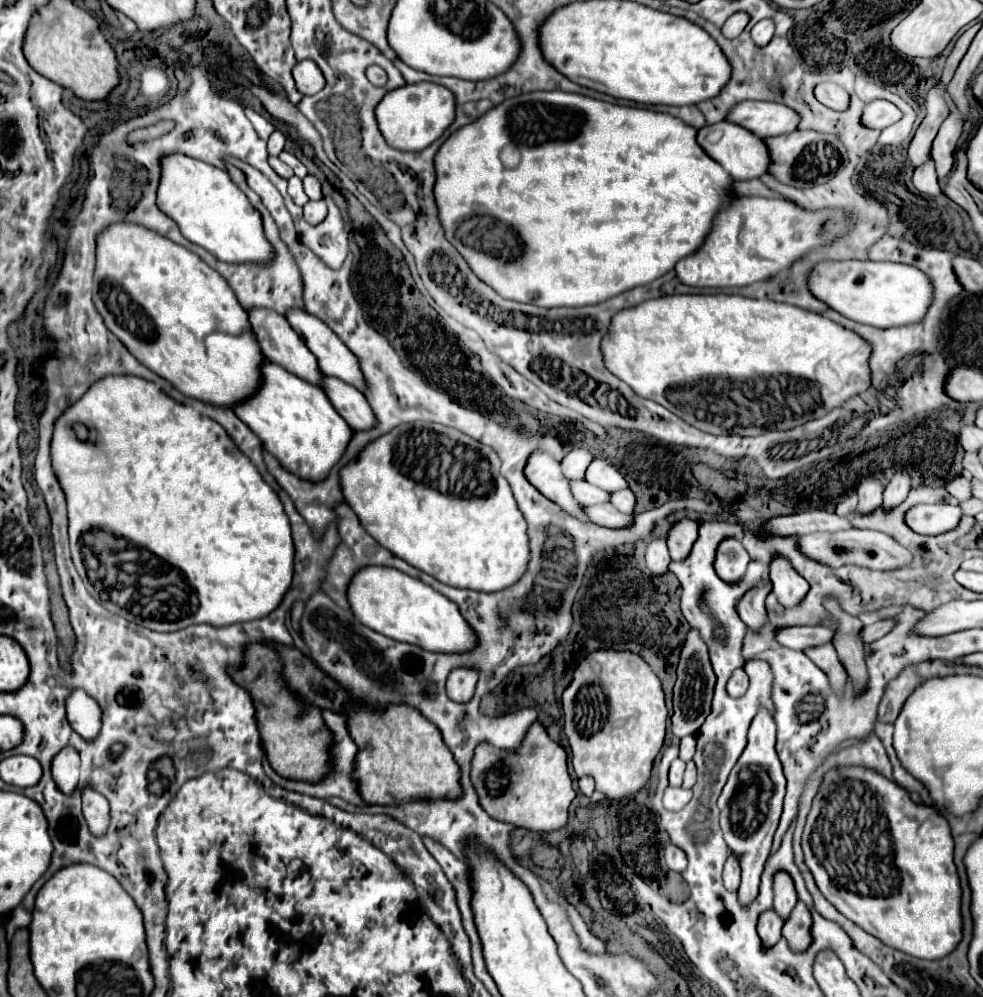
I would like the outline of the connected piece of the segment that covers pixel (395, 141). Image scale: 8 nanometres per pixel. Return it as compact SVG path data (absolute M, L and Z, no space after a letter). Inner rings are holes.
M436 83L402 85L394 91L388 91L374 111L378 127L382 129L382 135L390 147L400 151L422 151L454 121L454 95Z

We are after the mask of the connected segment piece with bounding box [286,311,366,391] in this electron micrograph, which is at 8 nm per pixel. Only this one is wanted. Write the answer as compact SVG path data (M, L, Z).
M290 311L286 315L290 327L300 335L300 339L306 343L306 347L316 355L318 367L332 377L338 377L360 391L366 389L364 377L358 367L358 359L354 353L348 351L348 347L322 323L318 317L310 315L308 311Z

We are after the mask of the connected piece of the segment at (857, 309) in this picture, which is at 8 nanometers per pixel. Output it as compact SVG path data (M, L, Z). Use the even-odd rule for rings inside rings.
M818 261L808 273L810 293L826 303L832 311L856 323L872 327L896 327L918 323L930 307L932 285L930 279L916 267L902 263L880 261Z

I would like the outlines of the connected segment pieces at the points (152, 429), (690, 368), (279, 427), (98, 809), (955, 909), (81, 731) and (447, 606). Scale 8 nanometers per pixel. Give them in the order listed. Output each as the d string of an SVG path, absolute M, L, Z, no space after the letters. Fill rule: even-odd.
M108 375L108 377L98 379L74 405L70 405L56 419L54 435L52 435L52 443L50 443L50 459L52 459L54 475L66 495L68 535L70 535L70 553L72 553L74 567L78 571L86 571L84 561L82 561L84 559L84 539L80 539L86 531L96 531L96 533L106 531L106 537L108 537L108 533L114 535L114 537L110 535L112 551L98 557L100 565L106 567L106 573L108 573L106 579L102 583L82 579L86 589L90 591L90 595L96 601L100 601L108 611L116 611L116 615L120 615L132 623L144 625L152 631L170 633L170 631L178 631L178 629L194 625L194 623L210 623L214 627L224 627L224 625L232 625L232 623L240 623L240 621L262 619L270 611L274 611L274 607L278 607L278 603L282 601L286 589L290 587L290 579L294 573L294 543L292 543L292 535L290 535L290 521L284 513L284 507L282 507L276 491L262 479L262 475L252 465L252 461L248 457L244 457L242 451L238 451L238 447L234 447L234 441L230 439L230 435L226 435L226 431L222 431L220 423L198 413L194 407L174 401L156 383L150 383L146 379L138 379L132 375ZM74 423L82 423L88 427L88 431L90 431L88 441L80 441L76 437L76 433L72 429ZM114 579L122 579L122 581L116 581L116 585L112 587L112 589L116 589L116 593L112 589L110 591L106 589L110 583L114 583Z
M718 293L718 295L664 295L658 299L644 301L640 305L618 311L610 321L606 335L602 337L602 359L604 359L606 369L614 371L614 375L618 379L622 379L626 385L630 385L636 395L650 399L654 403L660 403L662 407L666 407L668 411L672 411L674 415L678 415L680 419L684 419L686 423L690 423L692 427L696 427L700 431L714 433L714 435L740 435L740 437L760 435L762 427L790 429L790 427L802 425L814 417L822 417L826 411L842 405L852 395L866 391L870 385L868 357L870 357L870 345L862 337L858 337L856 333L840 327L838 323L834 323L818 313L812 313L812 311L806 311L806 309L800 309L800 307L788 305L788 303L776 303L776 301L768 301L768 299L750 299L750 297L742 297L742 295L724 295L724 293Z
M270 359L262 361L260 371L262 383L258 385L258 393L250 395L248 403L236 403L232 411L258 435L266 451L272 453L284 469L302 479L324 479L330 467L342 457L354 431L338 415L318 385L302 381Z
M90 785L82 789L82 813L90 825L90 831L94 835L104 835L110 821L110 807L106 797L94 791Z
M834 767L824 773L822 783L818 787L816 797L812 799L812 809L806 817L806 825L802 831L802 851L804 851L804 863L810 869L818 889L822 895L850 921L854 921L858 927L862 927L866 933L878 937L884 945L894 947L898 951L904 951L912 957L918 959L942 959L962 939L962 917L960 917L960 881L956 875L956 865L954 865L954 841L950 835L950 825L948 821L930 805L924 803L914 803L910 799L910 793L902 789L902 785L896 785L892 779L886 779L884 775L878 775L878 771L870 771L868 767Z
M72 689L72 693L66 697L66 719L70 727L90 743L100 733L102 709L84 689Z
M368 565L354 573L346 589L352 615L366 627L404 643L420 645L438 653L464 653L476 645L470 625L458 607L430 585L414 579L394 567Z

